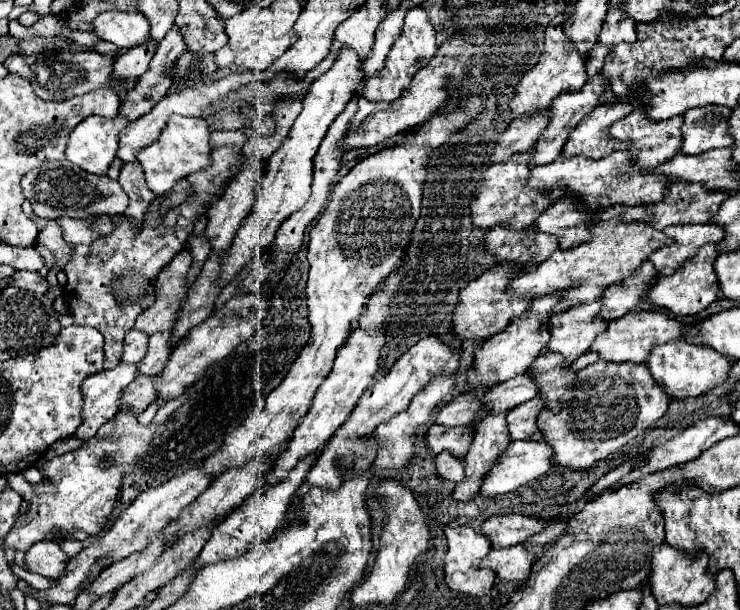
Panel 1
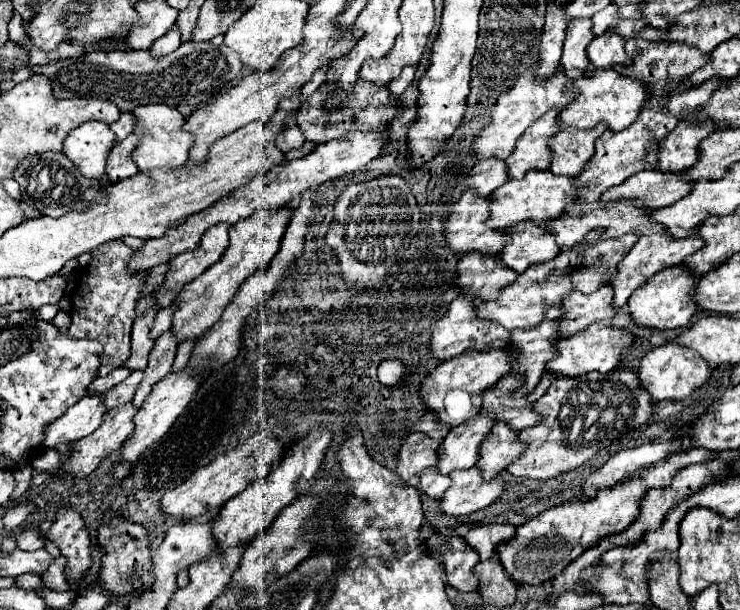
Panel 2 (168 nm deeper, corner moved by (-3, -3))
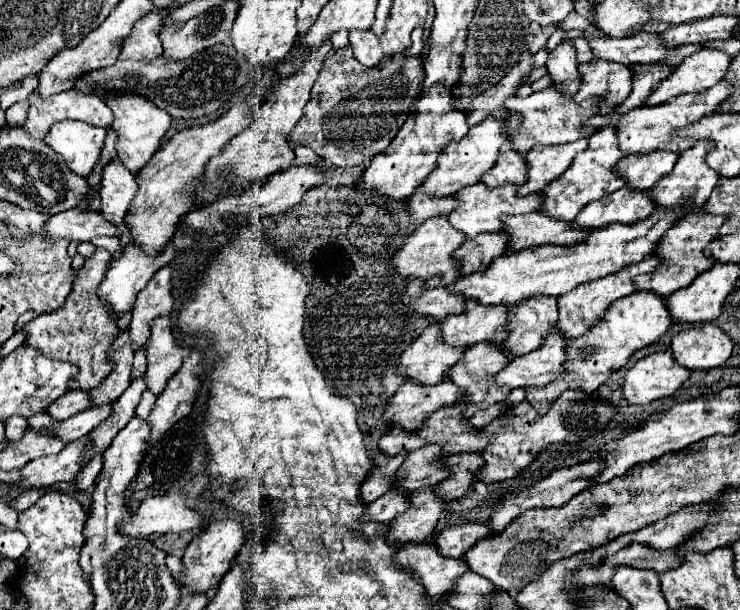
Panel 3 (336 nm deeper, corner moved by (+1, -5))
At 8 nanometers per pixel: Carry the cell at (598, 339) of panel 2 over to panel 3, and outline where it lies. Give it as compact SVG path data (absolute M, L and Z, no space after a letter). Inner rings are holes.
M547 333L539 349L511 359L509 365L495 375L495 383L509 389L525 385L541 387L551 383L563 369L565 345L567 339L559 337L559 333Z

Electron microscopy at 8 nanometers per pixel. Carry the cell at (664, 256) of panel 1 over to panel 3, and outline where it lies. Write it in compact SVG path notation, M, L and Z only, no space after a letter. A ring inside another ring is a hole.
M647 257L635 265L625 265L623 269L619 269L617 273L611 273L607 277L599 277L595 281L587 281L587 283L581 283L577 285L573 291L565 293L565 295L559 295L557 297L557 311L559 311L559 317L557 317L557 323L555 323L555 329L565 337L565 339L573 339L573 337L579 337L583 335L587 329L591 329L591 325L595 325L599 319L603 319L603 313L607 311L607 307L621 299L621 297L627 297L633 293L633 277L635 275L641 275L641 273L651 273L651 269L655 269L657 265L657 257Z

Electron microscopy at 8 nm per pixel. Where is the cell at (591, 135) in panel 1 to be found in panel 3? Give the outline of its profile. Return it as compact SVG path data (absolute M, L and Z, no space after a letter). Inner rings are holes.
M585 139L565 145L535 145L525 155L525 163L529 171L527 171L527 183L519 187L519 195L525 197L531 193L539 193L543 185L555 181L555 177L559 177L559 173L563 173L563 169L571 165L575 155L585 149L587 149Z

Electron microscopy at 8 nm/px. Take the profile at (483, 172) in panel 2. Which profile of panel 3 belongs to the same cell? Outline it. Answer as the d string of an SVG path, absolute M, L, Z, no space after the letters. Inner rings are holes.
M419 187L415 191L415 197L411 197L407 211L413 223L423 223L431 217L451 213L451 197L441 197L439 201L431 201L431 197L423 193L423 187Z

